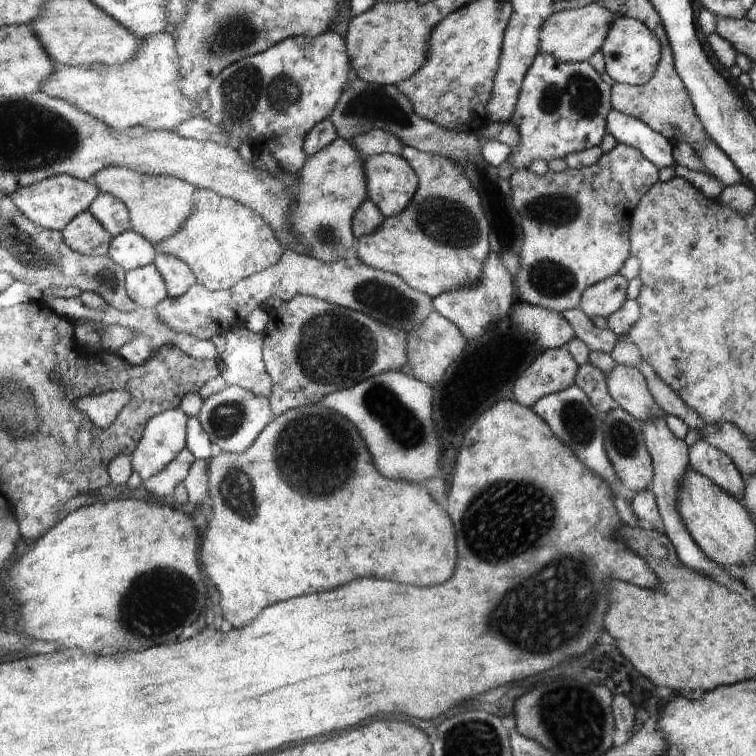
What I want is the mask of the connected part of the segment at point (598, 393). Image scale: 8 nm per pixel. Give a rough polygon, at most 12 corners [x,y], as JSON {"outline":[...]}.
{"outline":[[587,363],[577,373],[597,412],[606,415],[616,406],[607,376]]}

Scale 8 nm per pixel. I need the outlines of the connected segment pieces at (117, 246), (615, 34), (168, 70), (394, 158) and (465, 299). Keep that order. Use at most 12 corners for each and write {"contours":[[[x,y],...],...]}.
{"contours":[[[134,229],[111,257],[127,272],[155,263],[158,246]],[[614,15],[601,49],[616,83],[641,86],[658,72],[660,38]],[[175,36],[122,67],[60,65],[43,91],[122,131],[194,118]],[[393,153],[366,155],[368,200],[386,218],[419,190],[417,172]],[[493,250],[478,285],[432,298],[466,341],[510,316],[514,280]]]}

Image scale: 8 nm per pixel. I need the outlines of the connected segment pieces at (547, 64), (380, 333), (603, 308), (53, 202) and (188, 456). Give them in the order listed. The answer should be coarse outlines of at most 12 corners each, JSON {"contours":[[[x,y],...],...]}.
{"contours":[[[538,54],[513,113],[526,171],[598,147],[612,88]],[[297,295],[264,336],[274,416],[406,369],[407,332]],[[620,274],[584,293],[578,309],[608,319],[625,304],[629,281]],[[57,175],[12,194],[36,225],[66,231],[101,196]],[[188,448],[166,470],[145,481],[149,492],[175,496],[195,456]]]}

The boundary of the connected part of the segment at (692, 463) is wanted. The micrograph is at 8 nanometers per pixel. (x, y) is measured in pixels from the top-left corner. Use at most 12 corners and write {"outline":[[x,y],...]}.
{"outline":[[698,440],[689,466],[742,501],[743,481],[732,459]]}

